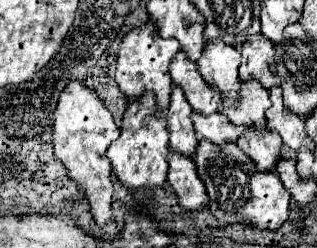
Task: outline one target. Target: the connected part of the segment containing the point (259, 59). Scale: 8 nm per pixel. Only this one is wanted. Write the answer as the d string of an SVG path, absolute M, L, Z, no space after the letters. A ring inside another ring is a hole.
M254 35L242 45L240 79L256 79L266 89L280 83L274 71L274 43L268 37Z

